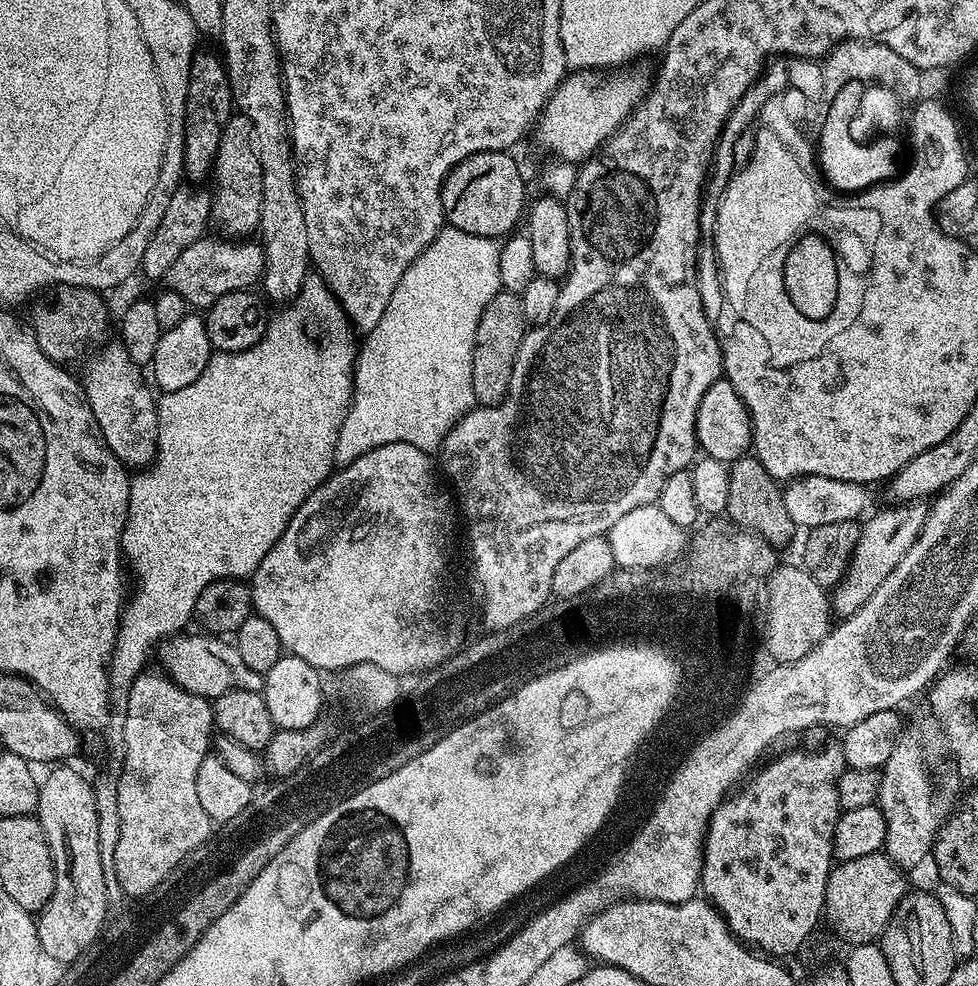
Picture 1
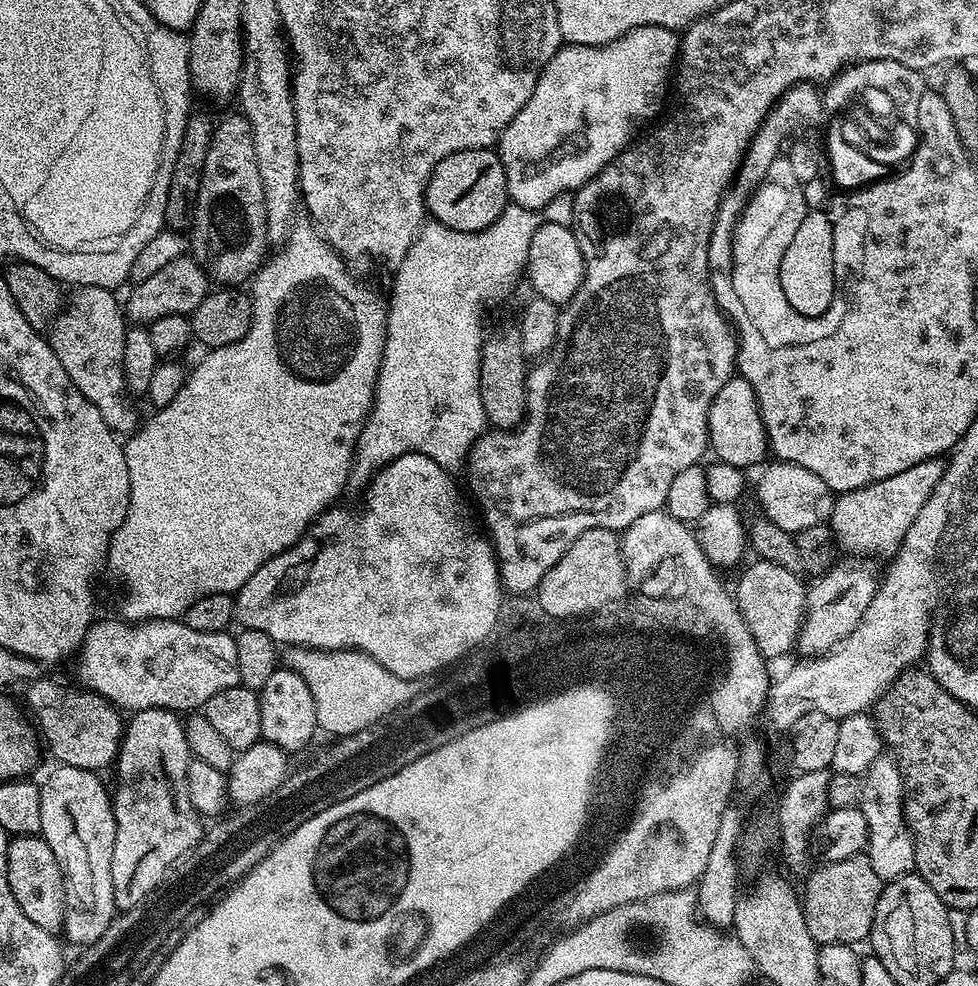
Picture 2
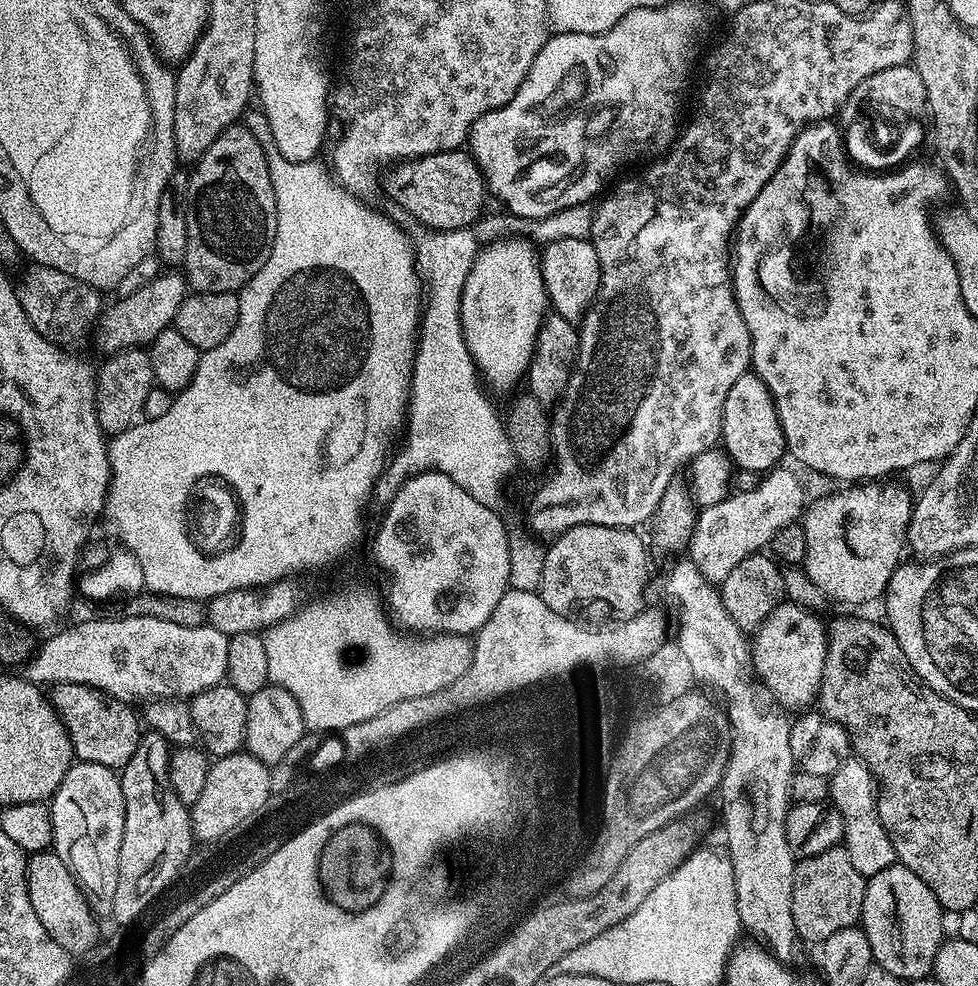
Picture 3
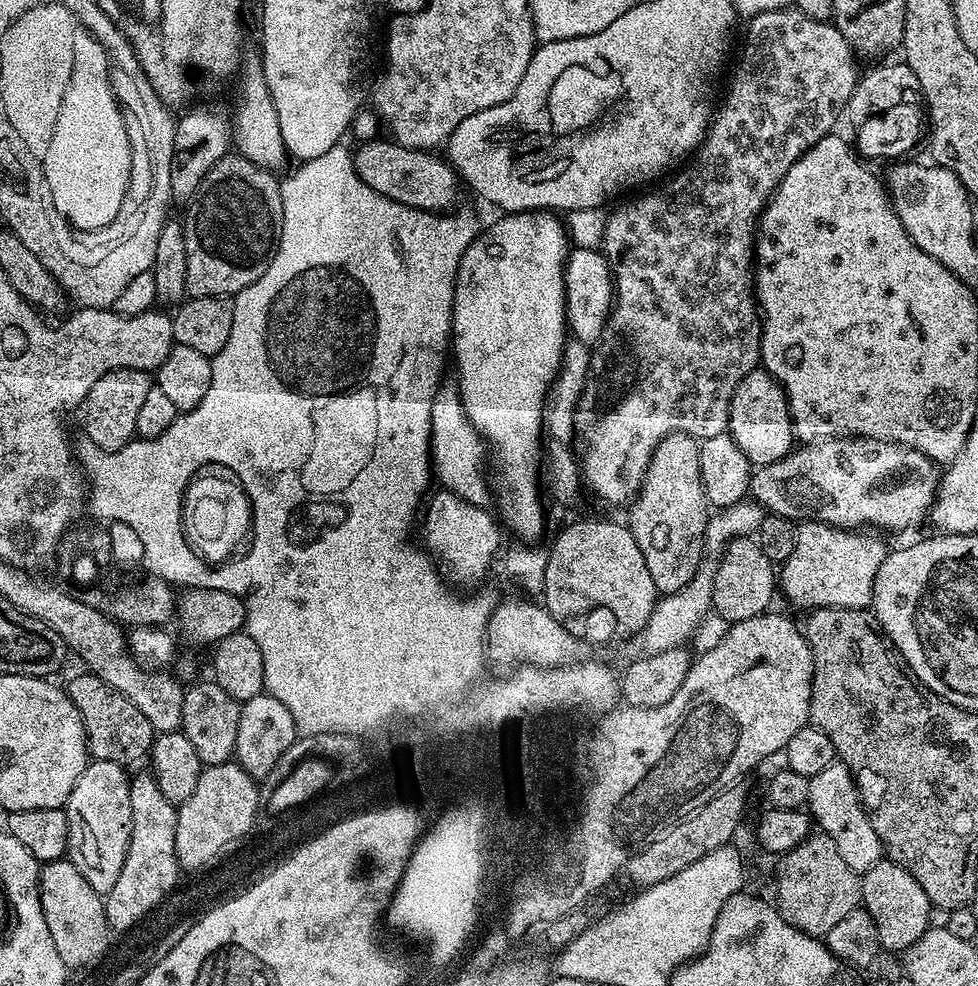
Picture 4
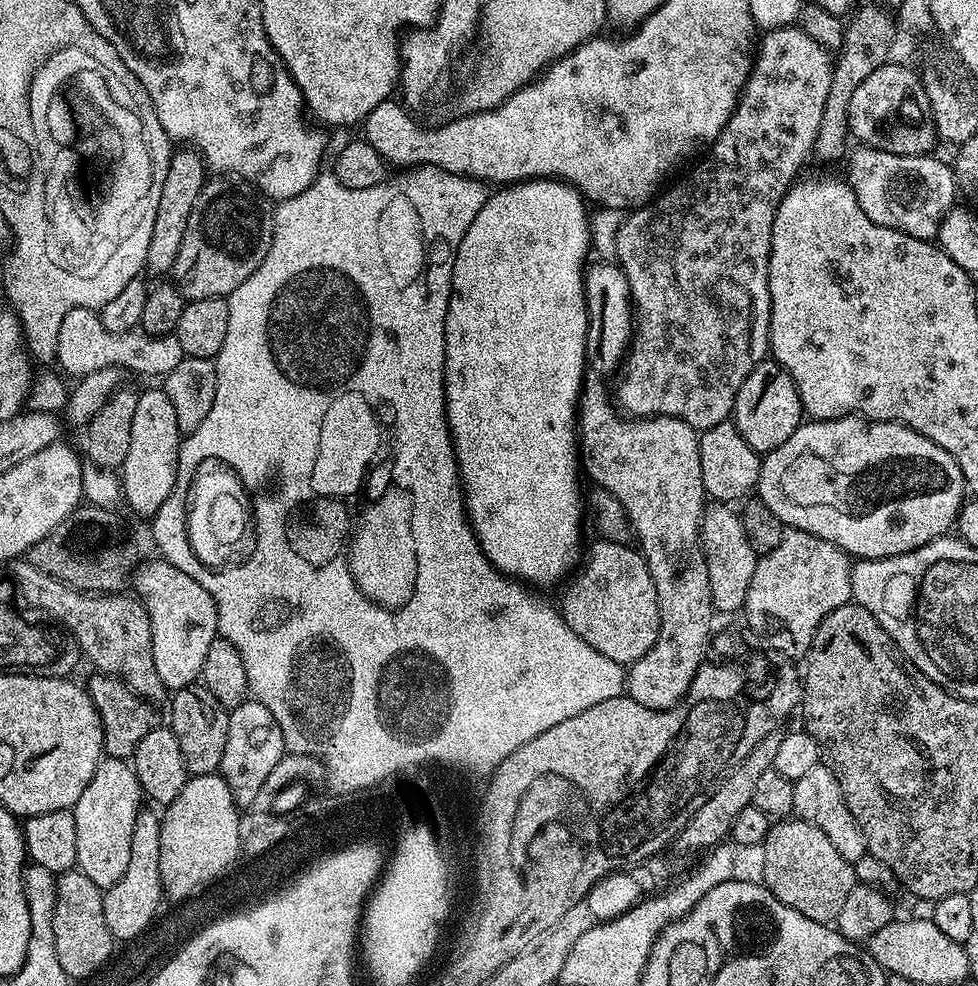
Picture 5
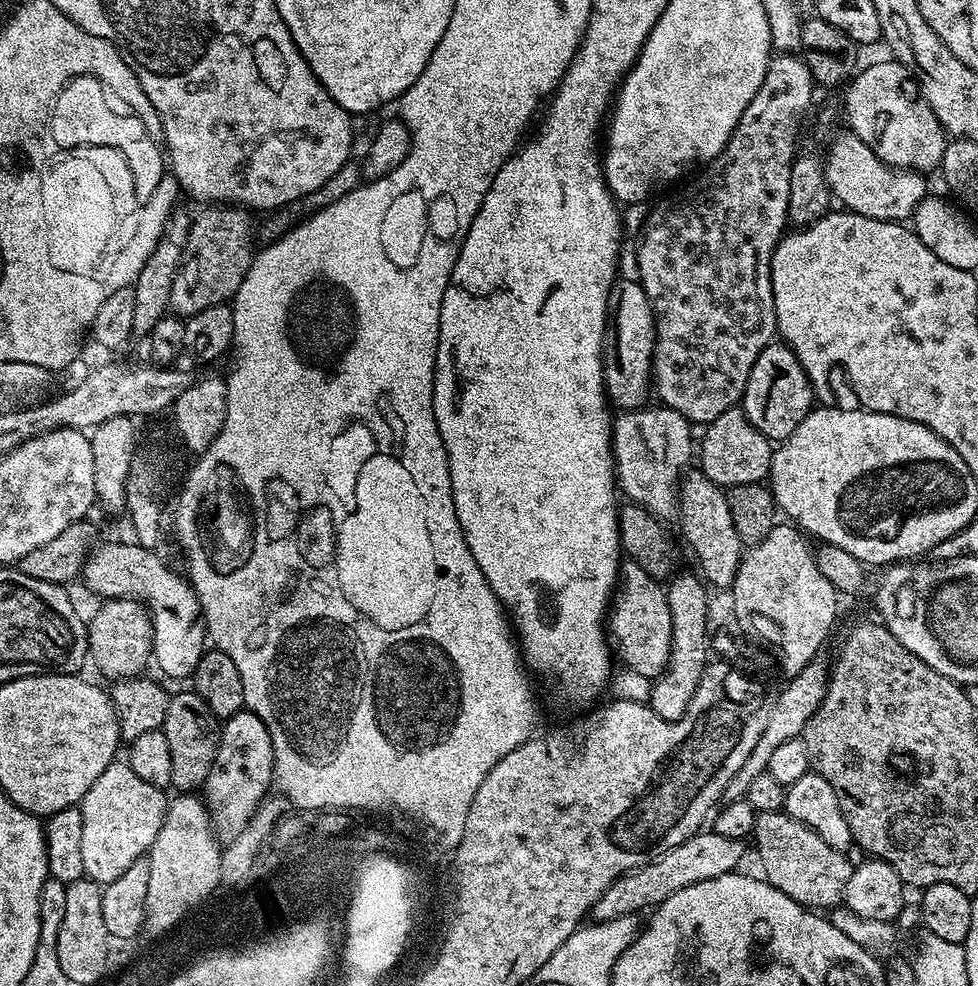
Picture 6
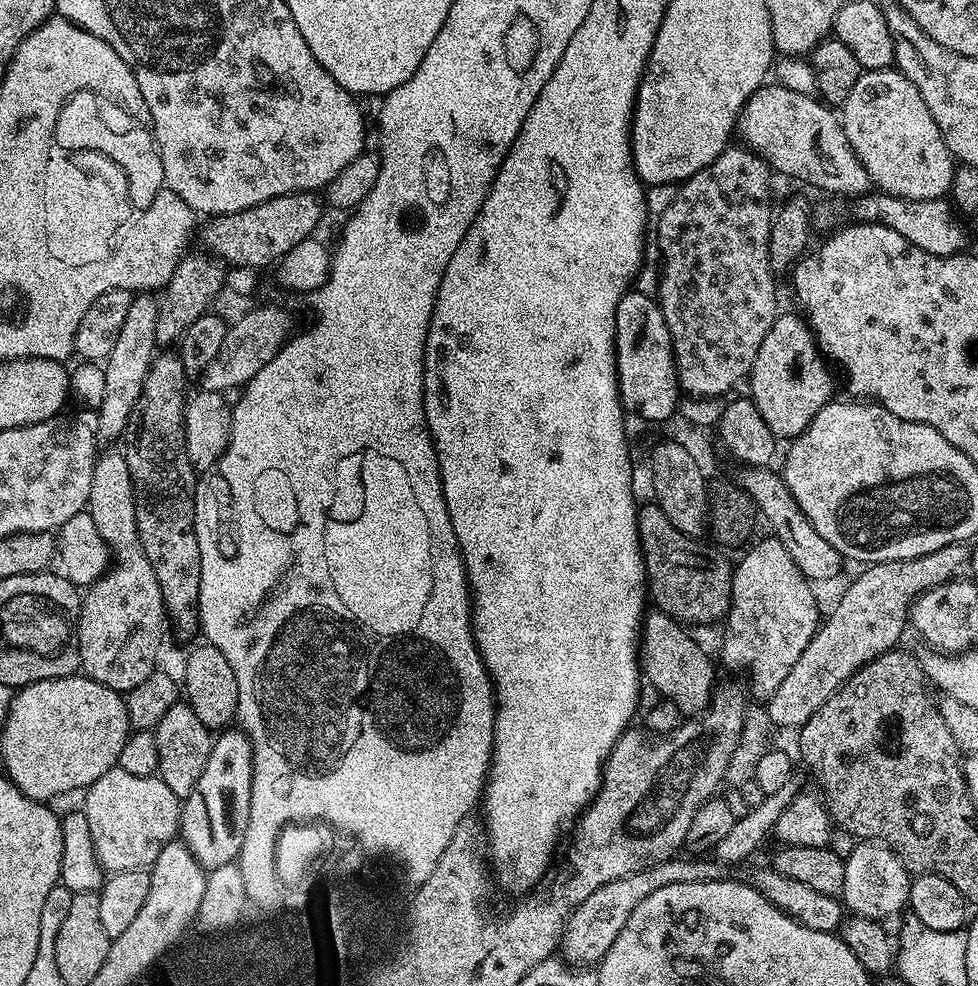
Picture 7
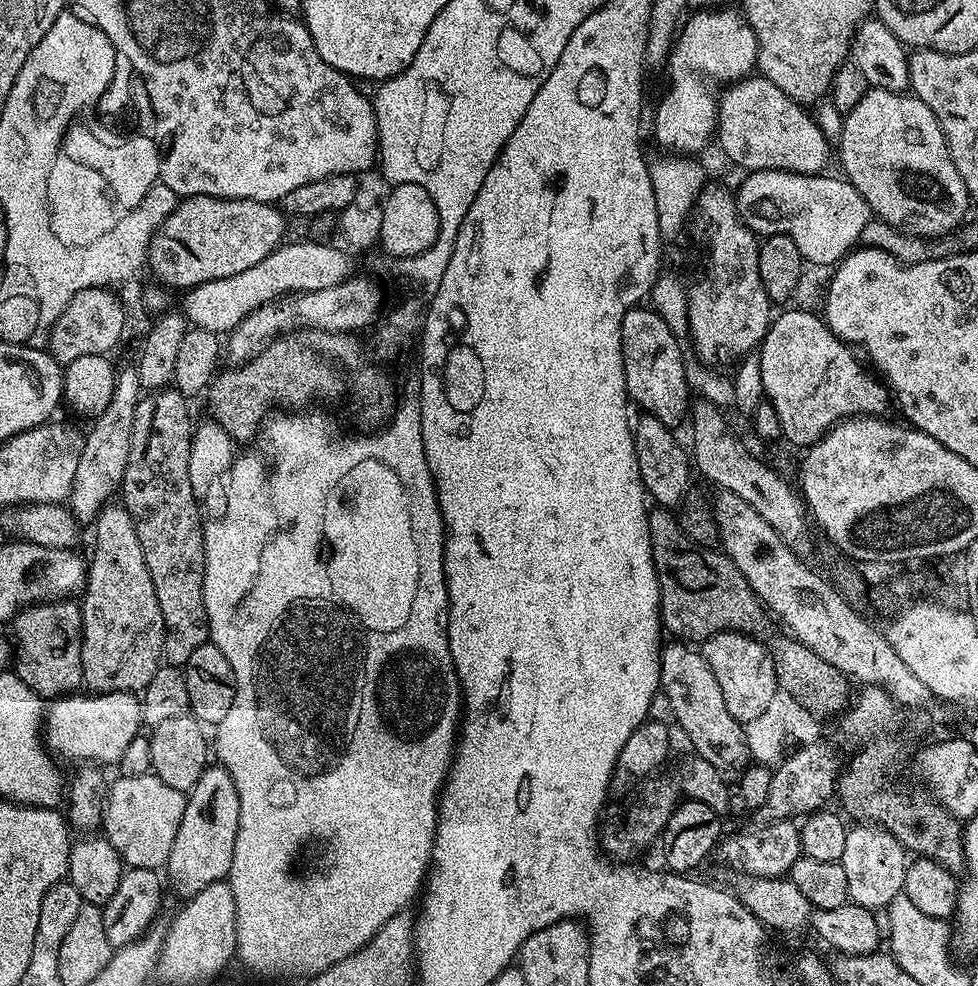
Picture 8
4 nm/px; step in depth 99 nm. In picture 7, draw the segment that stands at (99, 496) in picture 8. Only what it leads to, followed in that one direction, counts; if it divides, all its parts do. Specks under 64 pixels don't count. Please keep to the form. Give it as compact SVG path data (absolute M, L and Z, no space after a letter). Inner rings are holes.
M151 291L133 295L130 310L126 310L126 318L122 321L122 330L110 350L110 354L103 361L102 367L105 374L105 397L98 407L94 428L99 439L116 440L124 432L124 427L129 427L134 416L134 409L144 395L144 383L148 367L152 358L158 351L156 331L158 330L159 299Z

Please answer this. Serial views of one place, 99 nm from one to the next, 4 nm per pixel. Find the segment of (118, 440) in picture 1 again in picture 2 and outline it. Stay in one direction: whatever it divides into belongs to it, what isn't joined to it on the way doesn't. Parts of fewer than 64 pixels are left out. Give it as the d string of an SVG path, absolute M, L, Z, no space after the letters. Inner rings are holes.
M85 284L73 292L76 293L67 297L66 307L47 333L48 344L58 362L62 362L62 370L70 374L70 382L102 414L106 426L117 434L131 434L142 416L136 413L133 397L124 387L124 347L128 333L125 309L121 301L120 304L116 301L113 289Z

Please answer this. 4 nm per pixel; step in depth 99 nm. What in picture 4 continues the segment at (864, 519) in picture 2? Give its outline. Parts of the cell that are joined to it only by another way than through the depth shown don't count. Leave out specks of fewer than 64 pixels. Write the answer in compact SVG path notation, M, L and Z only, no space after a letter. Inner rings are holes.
M818 520L797 523L794 554L790 554L790 558L786 558L778 568L778 588L782 596L784 592L794 607L803 610L837 606L867 609L872 603L872 587L878 566L882 566L890 551L889 545L884 545L876 536L879 535L836 528Z

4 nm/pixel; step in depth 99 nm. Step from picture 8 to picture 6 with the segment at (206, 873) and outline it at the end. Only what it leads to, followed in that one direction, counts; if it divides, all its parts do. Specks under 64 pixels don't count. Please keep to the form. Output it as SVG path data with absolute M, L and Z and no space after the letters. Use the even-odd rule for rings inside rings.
M247 710L227 717L220 729L220 745L214 766L210 766L210 774L202 789L202 799L212 820L211 829L221 841L234 840L246 829L251 816L273 787L273 768L274 748L262 718Z

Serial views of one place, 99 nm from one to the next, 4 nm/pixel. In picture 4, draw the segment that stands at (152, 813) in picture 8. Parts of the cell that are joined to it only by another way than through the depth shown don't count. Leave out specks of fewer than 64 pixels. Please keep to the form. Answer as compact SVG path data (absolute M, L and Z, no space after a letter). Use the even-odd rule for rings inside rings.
M92 760L82 770L82 778L74 782L66 805L68 813L67 859L82 870L82 878L94 886L94 890L107 894L122 874L122 862L126 862L126 850L130 846L132 833L132 811L130 810L130 786L132 781L125 765Z

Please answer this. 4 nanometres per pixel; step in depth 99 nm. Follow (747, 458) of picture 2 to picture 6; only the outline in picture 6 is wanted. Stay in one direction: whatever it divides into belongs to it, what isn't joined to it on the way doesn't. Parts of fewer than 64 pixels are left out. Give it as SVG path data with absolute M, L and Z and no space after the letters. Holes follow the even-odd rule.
M773 342L765 346L762 354L758 354L750 370L742 407L754 430L761 432L767 440L783 442L790 434L794 434L794 430L798 430L798 426L812 411L812 395L814 389L806 370L802 370L791 348L783 342Z

